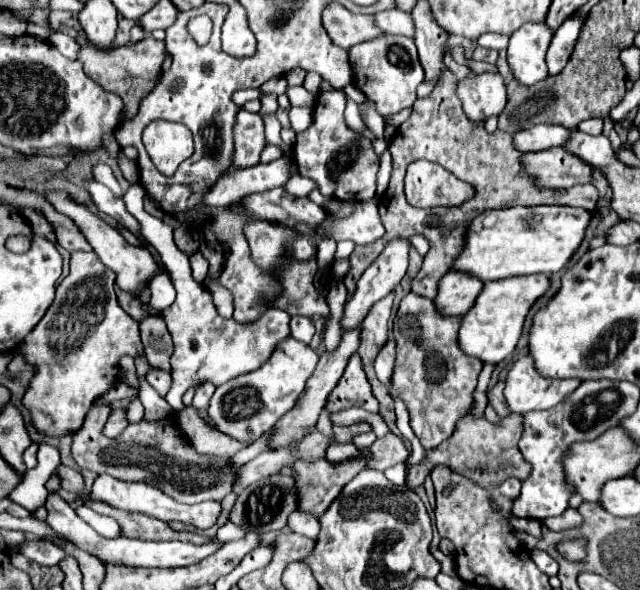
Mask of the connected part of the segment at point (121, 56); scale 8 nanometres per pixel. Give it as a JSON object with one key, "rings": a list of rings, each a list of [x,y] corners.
{"rings":[[[147,35],[145,39],[141,39],[137,43],[131,43],[131,45],[107,49],[107,53],[103,53],[99,49],[93,49],[89,45],[79,49],[79,61],[85,65],[85,73],[91,75],[91,79],[95,83],[99,83],[103,89],[107,89],[109,93],[115,93],[115,95],[121,97],[121,101],[123,101],[123,121],[137,115],[139,103],[151,91],[153,83],[157,81],[157,75],[161,71],[161,65],[163,65],[165,57],[167,57],[165,43],[155,41],[151,35]]]}

